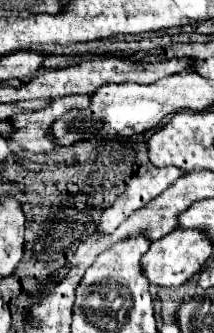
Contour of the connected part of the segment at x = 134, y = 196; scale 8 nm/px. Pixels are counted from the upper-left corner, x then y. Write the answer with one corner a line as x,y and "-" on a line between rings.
162,166
162,168
152,168
148,170
144,176
134,178
126,192
118,196
118,200
104,210
98,230
108,234
114,232
134,210
146,206
150,200
154,200
158,194
162,194
170,184
174,184
174,180
178,180
180,176
186,176
186,172
182,168
176,166

